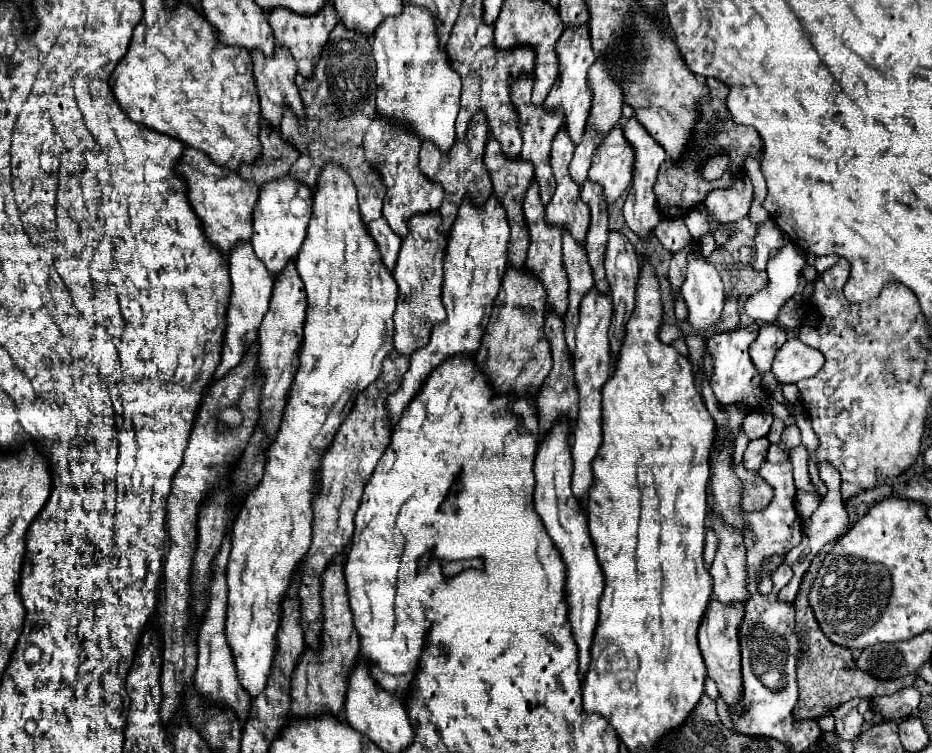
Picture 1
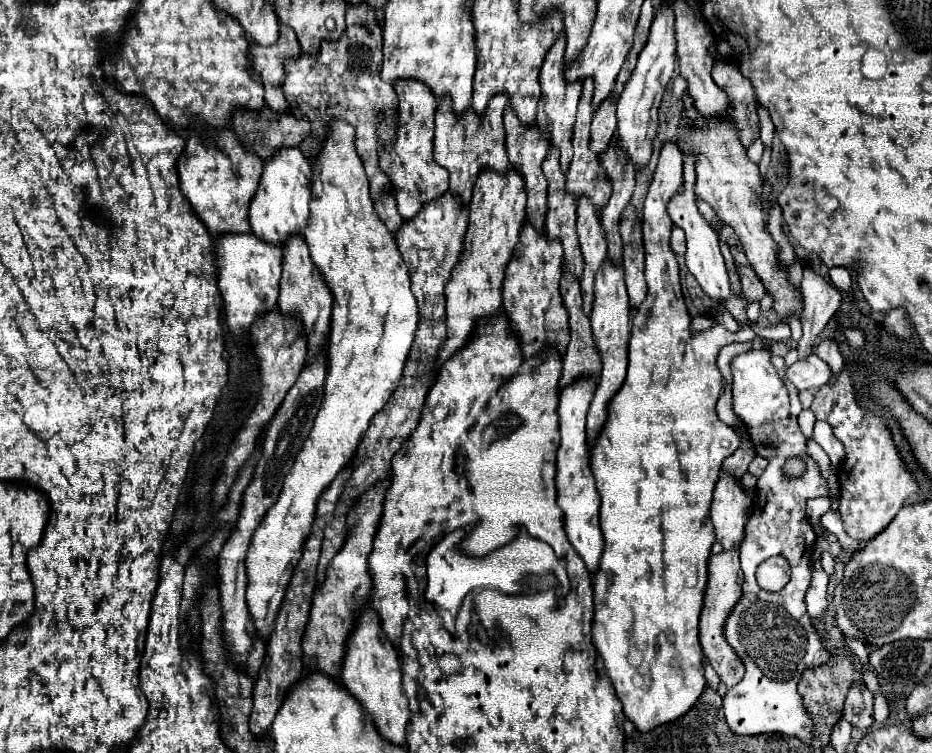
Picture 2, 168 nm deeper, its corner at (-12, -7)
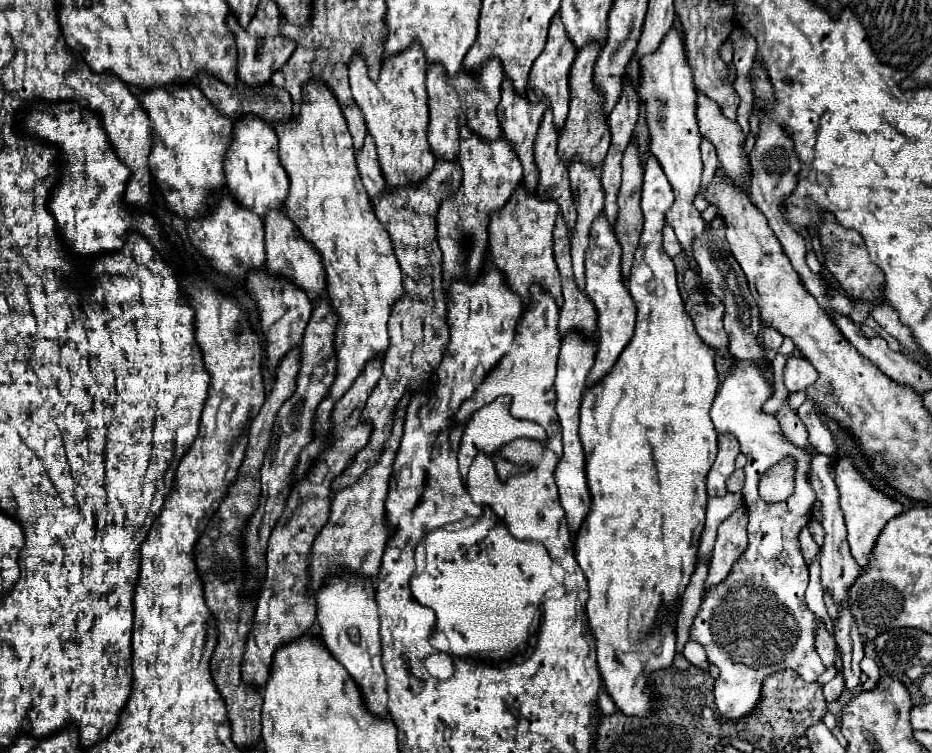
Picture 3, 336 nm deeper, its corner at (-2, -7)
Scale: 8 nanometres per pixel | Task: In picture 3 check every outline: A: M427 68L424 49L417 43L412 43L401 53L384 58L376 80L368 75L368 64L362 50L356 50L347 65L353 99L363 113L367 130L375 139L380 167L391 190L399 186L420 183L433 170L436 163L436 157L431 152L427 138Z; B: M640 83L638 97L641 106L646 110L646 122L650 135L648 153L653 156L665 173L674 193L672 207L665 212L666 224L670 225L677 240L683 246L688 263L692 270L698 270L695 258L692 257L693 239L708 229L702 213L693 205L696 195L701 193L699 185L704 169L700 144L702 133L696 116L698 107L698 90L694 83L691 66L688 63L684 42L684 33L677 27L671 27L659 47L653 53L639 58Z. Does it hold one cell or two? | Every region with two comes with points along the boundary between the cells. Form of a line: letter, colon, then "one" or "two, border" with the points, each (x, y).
A: one
B: one

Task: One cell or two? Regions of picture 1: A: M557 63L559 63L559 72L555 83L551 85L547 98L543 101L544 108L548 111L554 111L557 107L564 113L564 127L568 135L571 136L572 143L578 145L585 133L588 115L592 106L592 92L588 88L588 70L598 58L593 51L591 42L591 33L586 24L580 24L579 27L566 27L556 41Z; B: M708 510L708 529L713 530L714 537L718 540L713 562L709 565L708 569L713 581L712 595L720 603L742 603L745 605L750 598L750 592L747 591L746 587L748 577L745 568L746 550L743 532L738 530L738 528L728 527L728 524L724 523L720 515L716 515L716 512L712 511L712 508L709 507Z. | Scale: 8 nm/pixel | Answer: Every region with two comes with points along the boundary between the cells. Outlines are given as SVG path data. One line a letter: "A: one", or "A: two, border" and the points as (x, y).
A: one
B: one

